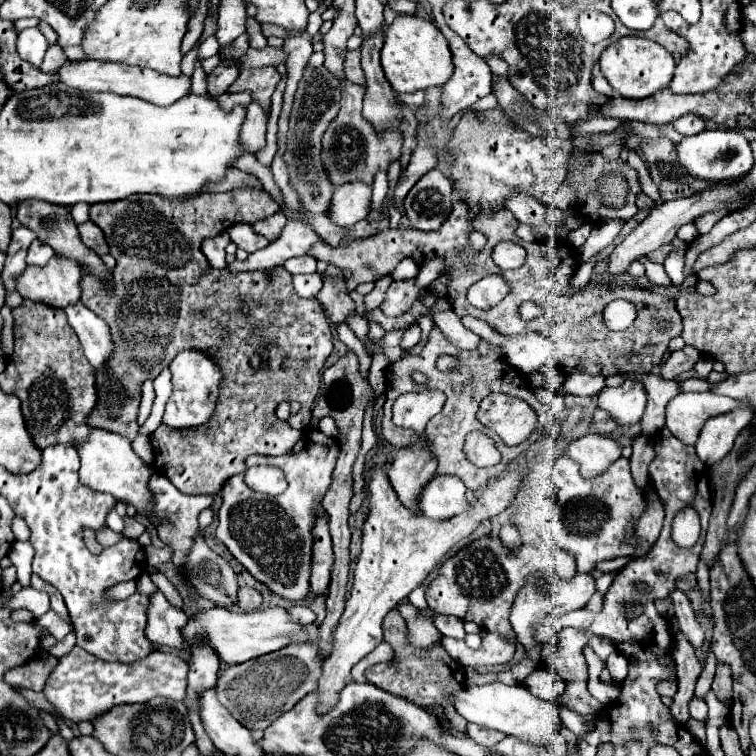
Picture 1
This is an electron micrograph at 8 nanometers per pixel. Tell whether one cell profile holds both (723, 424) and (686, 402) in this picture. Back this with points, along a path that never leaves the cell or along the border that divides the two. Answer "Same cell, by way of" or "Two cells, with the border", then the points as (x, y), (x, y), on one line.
Two cells, with the border (695, 446), (706, 421), (712, 417), (731, 413), (739, 409), (739, 406), (741, 406), (740, 400)

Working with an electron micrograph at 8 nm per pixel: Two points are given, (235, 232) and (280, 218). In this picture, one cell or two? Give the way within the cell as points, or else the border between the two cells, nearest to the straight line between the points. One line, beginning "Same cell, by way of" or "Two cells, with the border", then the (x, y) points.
Two cells, with the border (251, 224), (252, 229), (258, 235), (262, 235), (262, 237), (265, 237), (266, 239), (268, 239), (268, 241), (271, 242)

